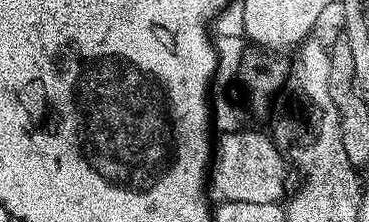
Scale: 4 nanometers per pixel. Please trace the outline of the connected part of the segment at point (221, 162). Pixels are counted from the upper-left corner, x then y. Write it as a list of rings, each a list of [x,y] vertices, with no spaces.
[[[248,128],[233,133],[220,133],[217,139],[207,178],[207,192],[214,203],[239,201],[271,205],[280,203],[286,197],[289,166],[284,153],[278,150],[268,133]]]

